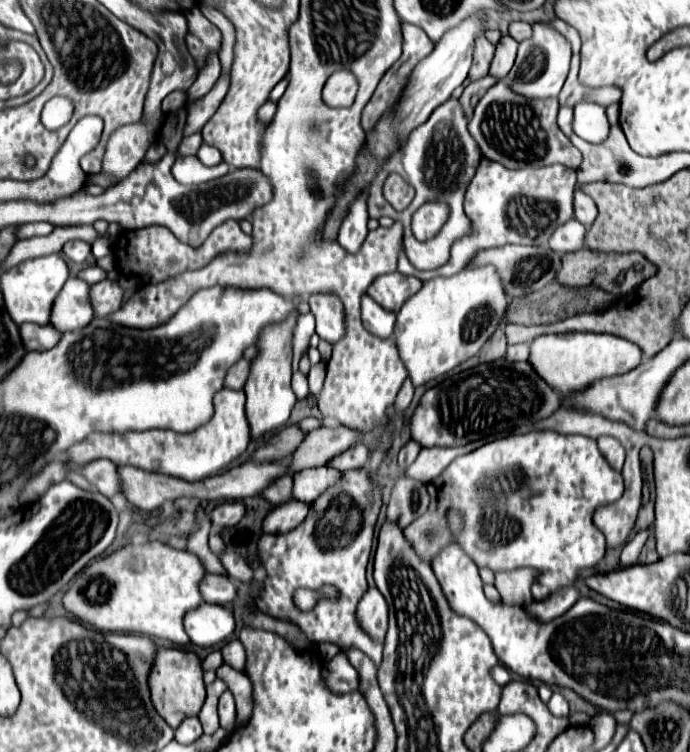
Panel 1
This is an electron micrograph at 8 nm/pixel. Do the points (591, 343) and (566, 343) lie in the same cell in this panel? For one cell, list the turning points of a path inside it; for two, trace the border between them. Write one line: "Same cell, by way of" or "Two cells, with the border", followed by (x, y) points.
Same cell, by way of (579, 344)

